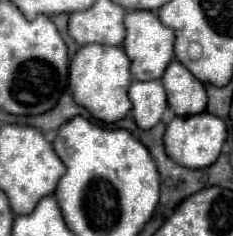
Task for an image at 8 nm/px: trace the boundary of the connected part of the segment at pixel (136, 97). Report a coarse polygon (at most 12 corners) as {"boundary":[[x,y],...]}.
{"boundary":[[134,80],[128,96],[138,128],[162,120],[166,92],[160,80]]}

